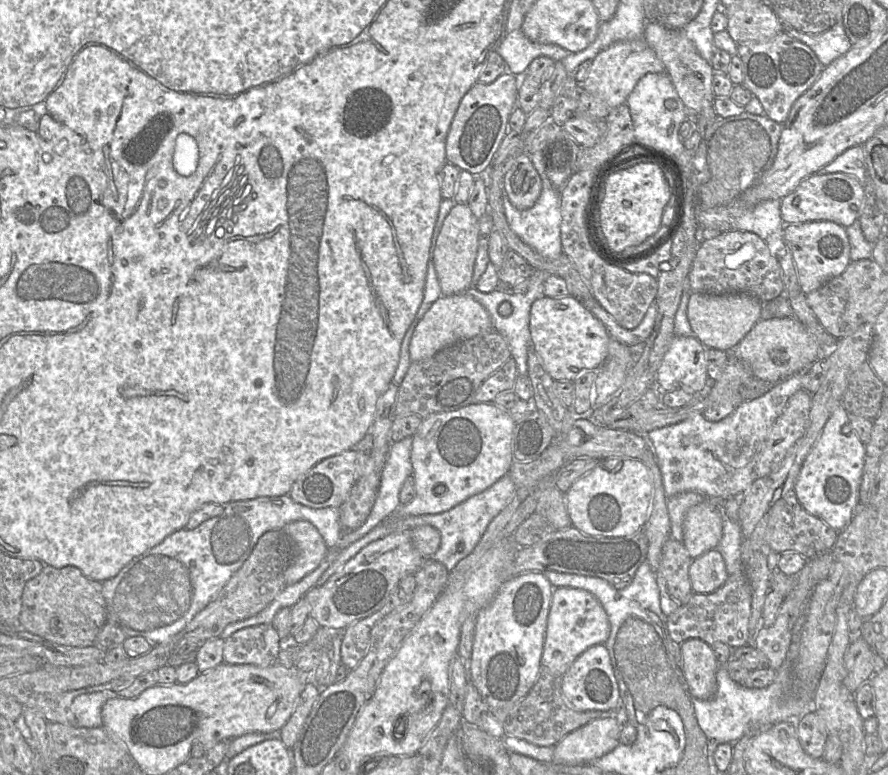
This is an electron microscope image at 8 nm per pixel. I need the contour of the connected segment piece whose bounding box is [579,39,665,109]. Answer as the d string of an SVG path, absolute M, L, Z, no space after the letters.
M644 39L623 41L601 51L591 63L581 88L603 100L610 109L624 104L638 81L648 73L665 73L665 68Z

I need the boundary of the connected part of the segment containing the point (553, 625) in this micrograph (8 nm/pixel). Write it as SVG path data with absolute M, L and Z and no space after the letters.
M572 587L554 588L541 656L542 669L562 676L588 648L598 644L604 645L609 634L607 613L592 593Z

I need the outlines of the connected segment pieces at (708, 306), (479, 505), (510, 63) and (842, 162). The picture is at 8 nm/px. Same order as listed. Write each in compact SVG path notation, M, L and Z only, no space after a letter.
M691 292L688 300L687 317L694 336L704 347L732 352L732 349L761 319L761 302L749 294L712 295Z
M506 475L486 490L475 494L452 509L438 514L423 514L410 516L402 521L403 528L412 530L421 525L430 525L440 533L440 547L436 554L437 561L441 562L450 571L460 560L472 552L492 519L497 516L512 501L516 487L511 478Z
M522 30L506 33L496 50L505 61L507 70L515 76L527 74L530 63L537 57L547 56L554 61L563 61L570 54L555 44L532 42Z
M862 145L848 148L832 162L819 169L815 175L845 173L855 177L862 186L867 185L864 149Z

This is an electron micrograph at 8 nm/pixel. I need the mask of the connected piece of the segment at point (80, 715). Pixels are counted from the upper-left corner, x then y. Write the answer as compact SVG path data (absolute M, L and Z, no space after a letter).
M101 691L80 694L74 698L71 710L75 715L77 726L81 728L102 727L102 707L110 698L117 697L115 692Z

